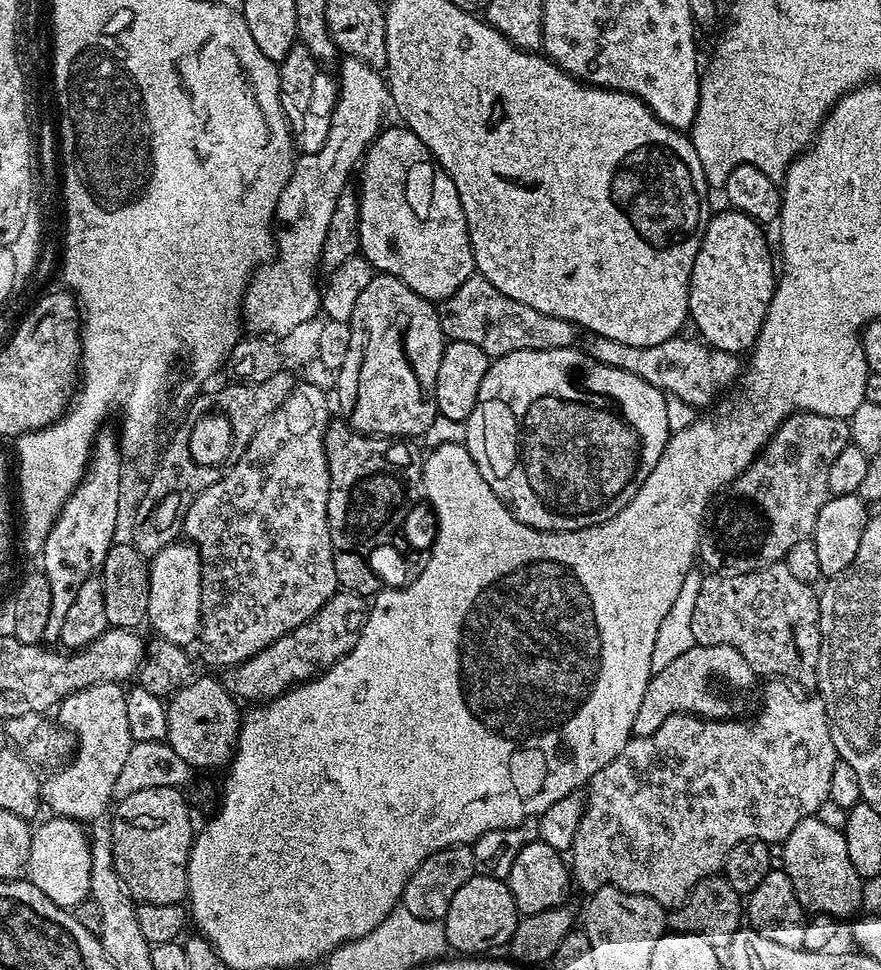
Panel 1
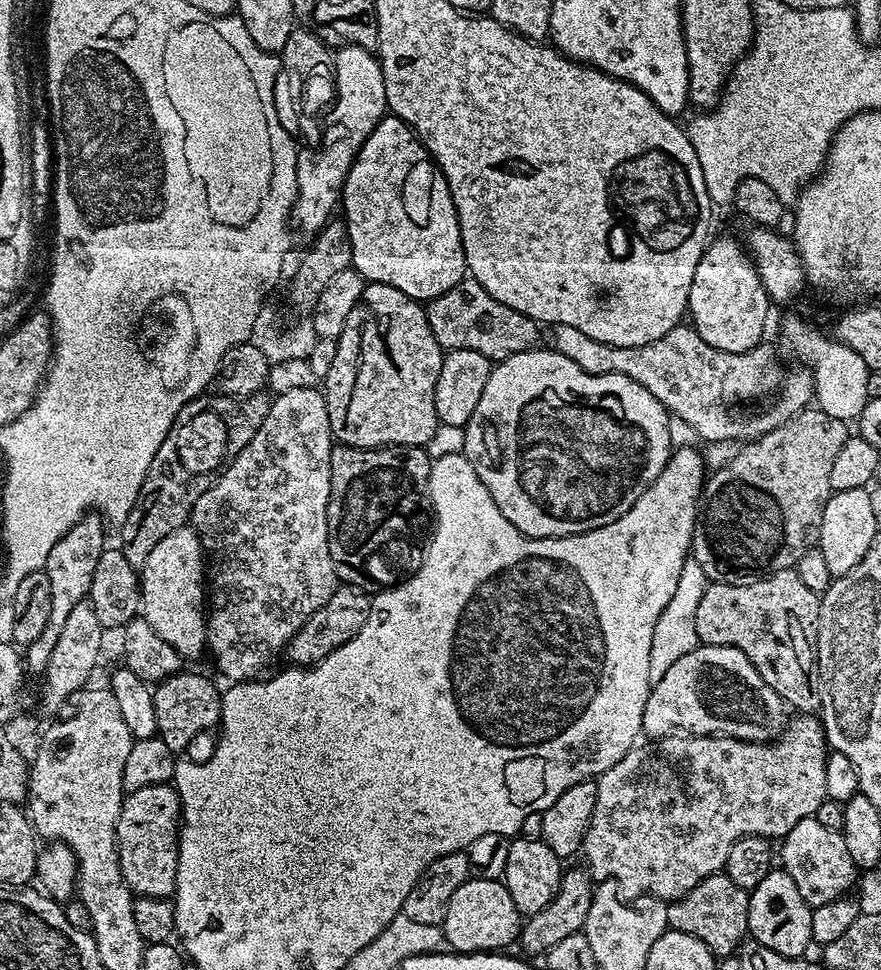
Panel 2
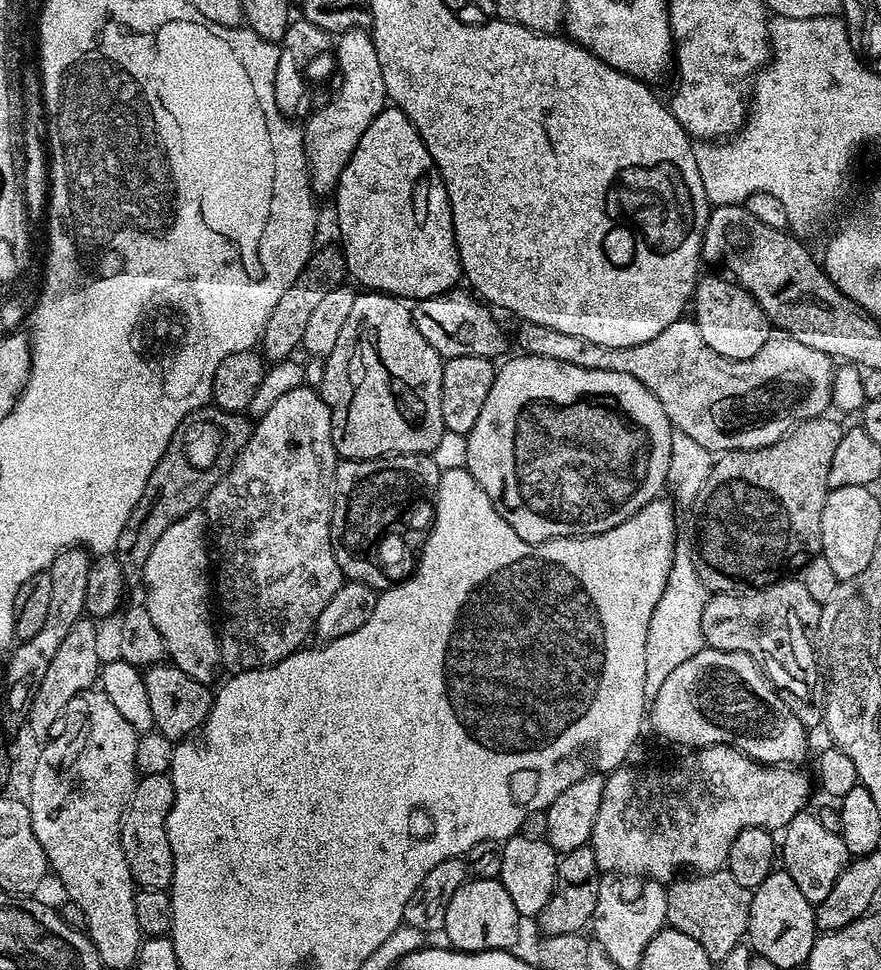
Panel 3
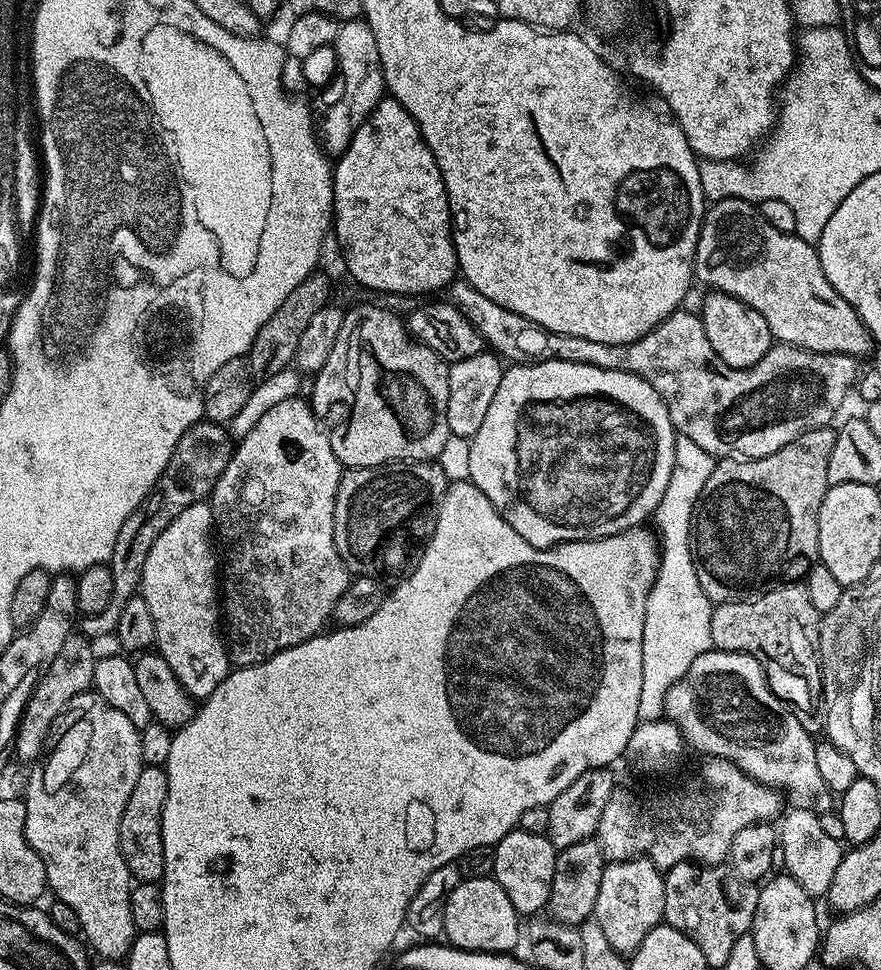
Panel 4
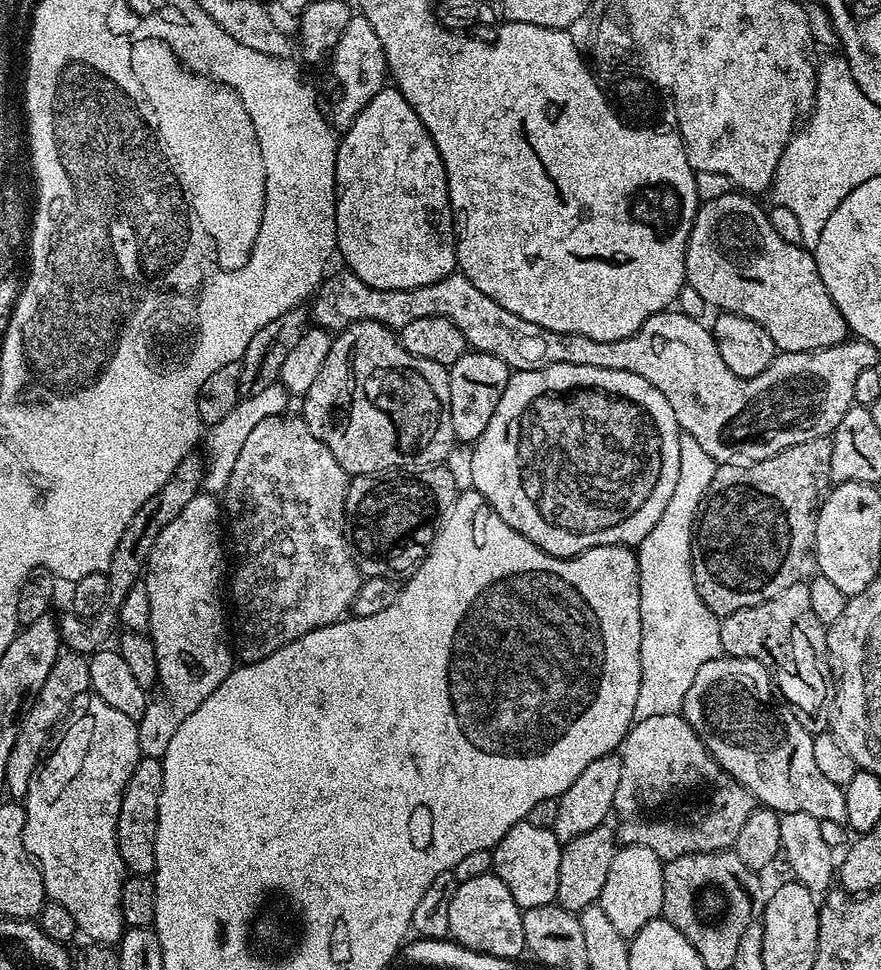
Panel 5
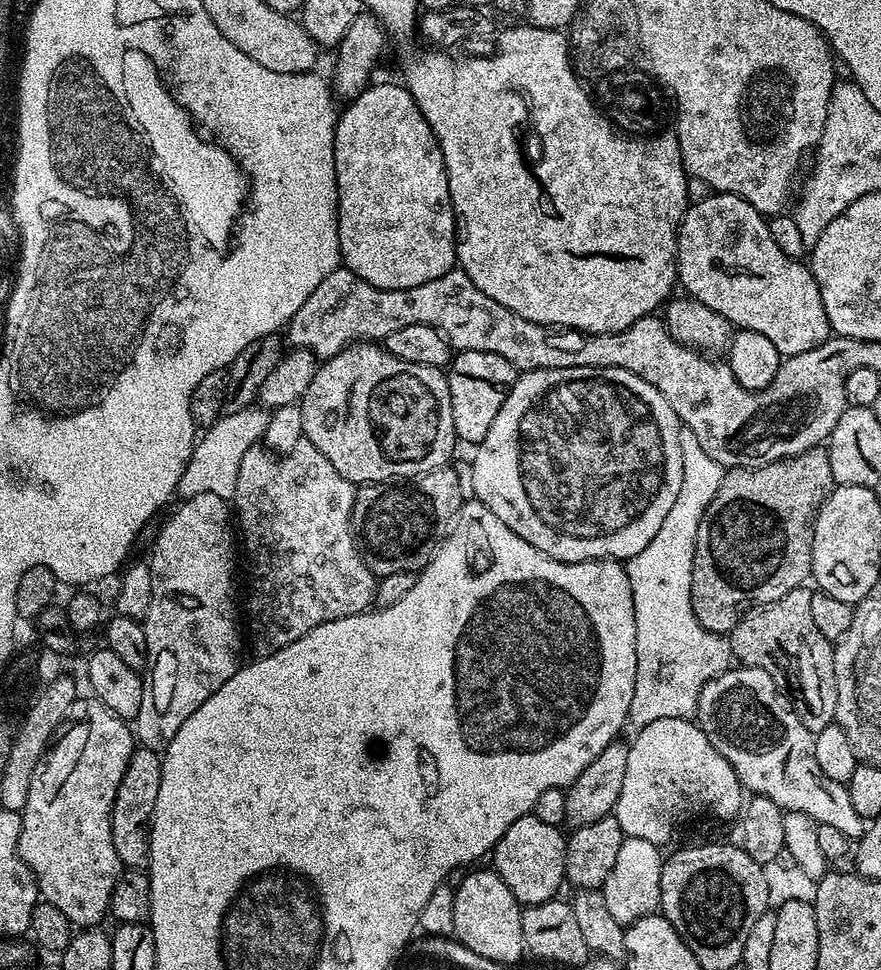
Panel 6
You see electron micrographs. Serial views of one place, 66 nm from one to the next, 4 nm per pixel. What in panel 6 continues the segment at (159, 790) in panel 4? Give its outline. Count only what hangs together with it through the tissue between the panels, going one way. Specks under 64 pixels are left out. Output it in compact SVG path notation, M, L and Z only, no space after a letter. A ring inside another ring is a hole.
M137 747L132 753L130 762L126 766L126 774L122 774L122 782L118 782L118 790L112 807L112 837L114 850L118 850L118 858L125 869L148 867L150 854L150 834L152 833L152 815L154 806L158 802L158 790L162 786L162 756L149 748Z

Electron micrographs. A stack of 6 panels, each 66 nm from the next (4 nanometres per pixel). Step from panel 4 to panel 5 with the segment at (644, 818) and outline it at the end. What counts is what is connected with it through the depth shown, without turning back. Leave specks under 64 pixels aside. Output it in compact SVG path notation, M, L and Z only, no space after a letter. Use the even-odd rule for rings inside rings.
M727 782L708 800L708 805L697 814L693 820L640 820L641 818L628 818L625 823L618 828L618 840L621 845L637 844L646 846L658 854L661 862L667 862L678 858L682 854L694 854L695 852L722 852L731 849L738 838L738 830L742 830L746 818L750 818L754 807L754 797L751 792L747 792L741 784Z

